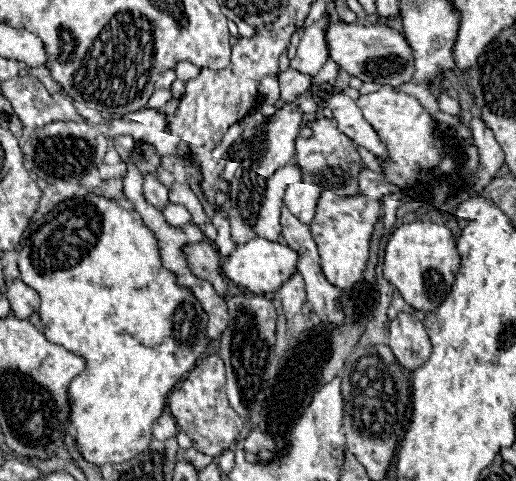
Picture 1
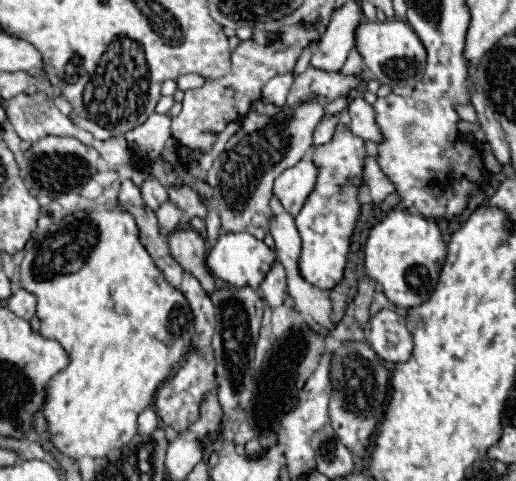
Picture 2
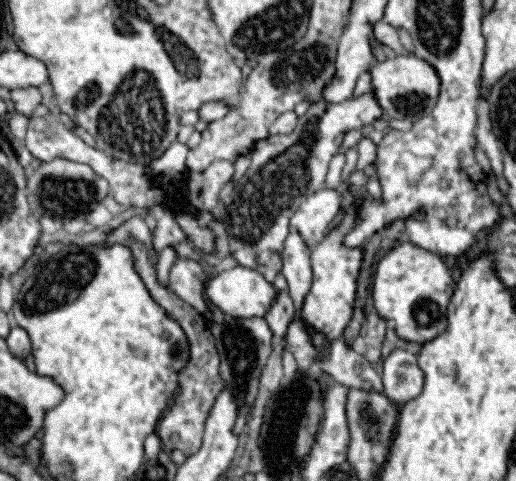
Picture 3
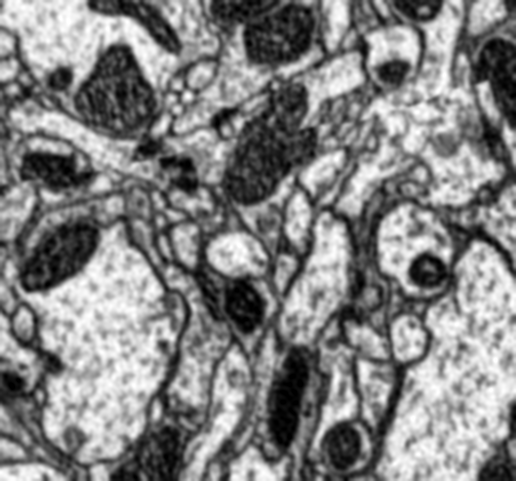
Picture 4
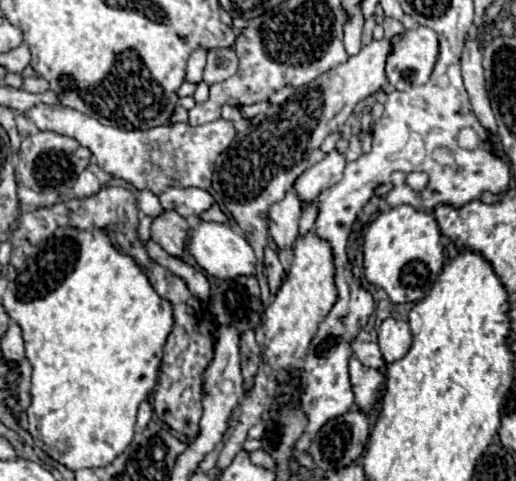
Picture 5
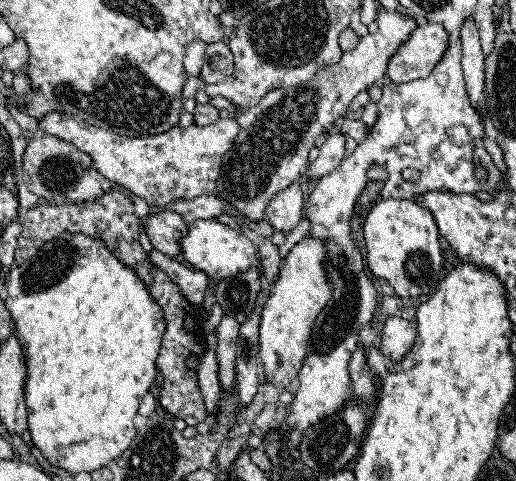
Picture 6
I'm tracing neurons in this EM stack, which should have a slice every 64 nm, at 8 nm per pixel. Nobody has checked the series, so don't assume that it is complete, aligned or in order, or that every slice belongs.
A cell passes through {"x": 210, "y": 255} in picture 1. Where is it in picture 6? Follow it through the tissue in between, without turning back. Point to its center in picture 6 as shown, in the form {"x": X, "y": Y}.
{"x": 164, "y": 229}

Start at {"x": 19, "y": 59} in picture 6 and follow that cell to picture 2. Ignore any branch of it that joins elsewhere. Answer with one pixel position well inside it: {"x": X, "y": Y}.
{"x": 12, "y": 84}

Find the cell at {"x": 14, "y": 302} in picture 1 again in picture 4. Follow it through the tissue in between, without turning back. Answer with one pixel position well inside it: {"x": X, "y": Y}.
{"x": 23, "y": 321}

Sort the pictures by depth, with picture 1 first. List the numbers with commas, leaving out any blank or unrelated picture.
1, 2, 3, 4, 5, 6

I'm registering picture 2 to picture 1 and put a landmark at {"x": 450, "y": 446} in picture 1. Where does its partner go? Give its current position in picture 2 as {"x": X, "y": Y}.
{"x": 435, "y": 440}

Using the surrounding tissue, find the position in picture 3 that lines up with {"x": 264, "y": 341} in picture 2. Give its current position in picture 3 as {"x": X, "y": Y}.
{"x": 270, "y": 376}

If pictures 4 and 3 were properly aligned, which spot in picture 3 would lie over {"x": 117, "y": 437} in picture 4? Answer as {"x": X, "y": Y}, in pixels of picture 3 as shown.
{"x": 111, "y": 470}

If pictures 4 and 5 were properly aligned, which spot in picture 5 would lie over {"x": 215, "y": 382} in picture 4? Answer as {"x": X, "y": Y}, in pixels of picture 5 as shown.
{"x": 204, "y": 390}

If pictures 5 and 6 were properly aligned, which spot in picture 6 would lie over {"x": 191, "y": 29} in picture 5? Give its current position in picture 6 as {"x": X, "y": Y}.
{"x": 187, "y": 30}

